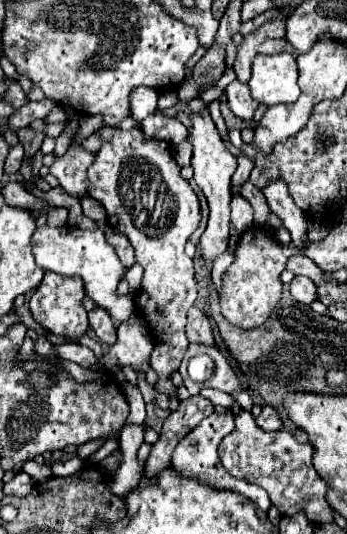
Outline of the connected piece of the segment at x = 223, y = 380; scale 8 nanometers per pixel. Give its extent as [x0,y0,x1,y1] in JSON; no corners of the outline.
[180,343,242,395]

